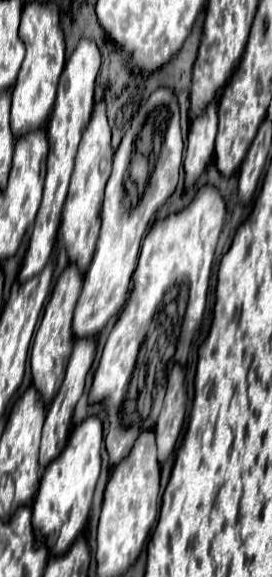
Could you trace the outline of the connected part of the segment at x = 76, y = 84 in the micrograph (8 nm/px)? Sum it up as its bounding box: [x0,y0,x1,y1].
[19,39,101,281]

